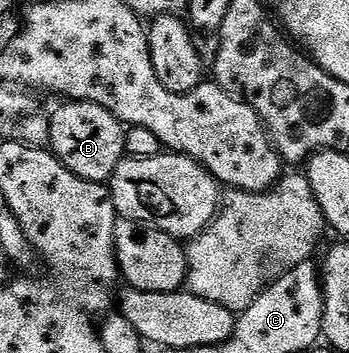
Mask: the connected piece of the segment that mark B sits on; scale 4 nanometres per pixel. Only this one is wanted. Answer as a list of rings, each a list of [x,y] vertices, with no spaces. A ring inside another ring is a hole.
[[[89,100],[64,102],[50,116],[50,151],[64,163],[66,170],[78,174],[78,178],[95,184],[111,181],[114,170],[125,159],[125,125],[110,110]]]

